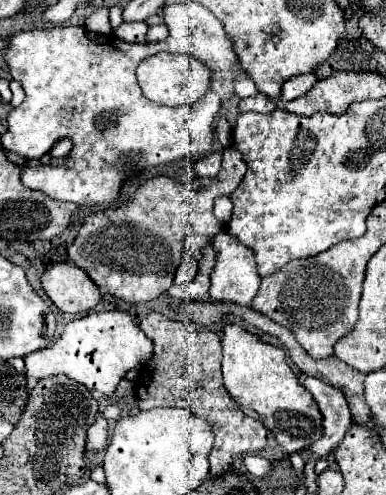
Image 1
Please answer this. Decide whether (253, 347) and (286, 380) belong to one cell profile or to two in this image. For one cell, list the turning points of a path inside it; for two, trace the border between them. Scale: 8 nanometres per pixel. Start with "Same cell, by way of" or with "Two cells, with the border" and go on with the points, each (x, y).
Same cell, by way of (283, 375)

